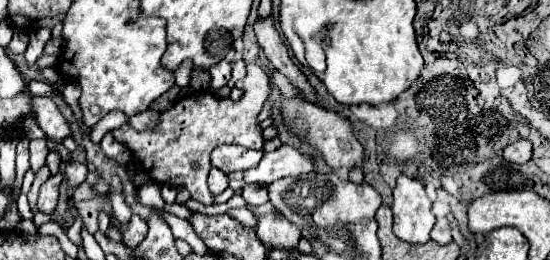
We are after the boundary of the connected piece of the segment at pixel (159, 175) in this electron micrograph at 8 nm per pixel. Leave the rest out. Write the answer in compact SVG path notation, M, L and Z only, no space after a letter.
M247 65L247 75L237 81L237 87L243 91L243 97L237 101L219 99L213 97L213 93L195 93L179 99L171 109L163 111L159 129L139 133L131 125L123 125L113 129L111 135L133 153L133 159L139 161L143 171L147 169L147 175L153 181L167 183L171 187L183 187L191 193L191 199L203 205L213 205L213 195L207 185L211 151L223 143L263 149L263 137L255 117L267 101L269 77L259 65Z

